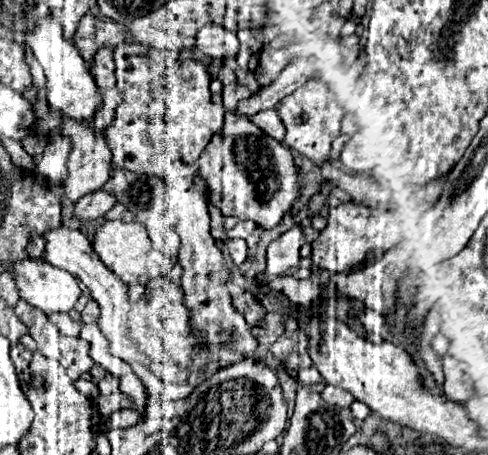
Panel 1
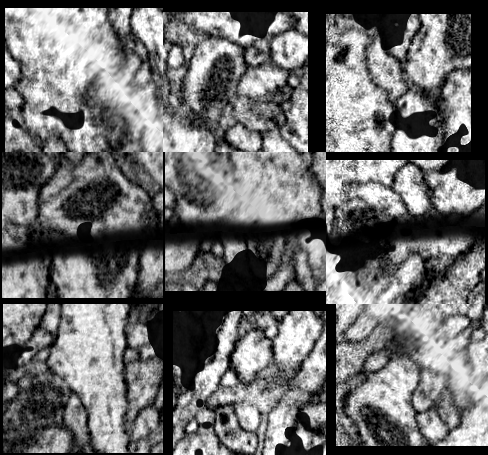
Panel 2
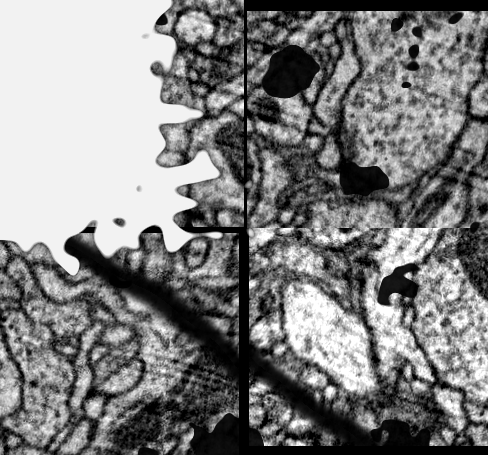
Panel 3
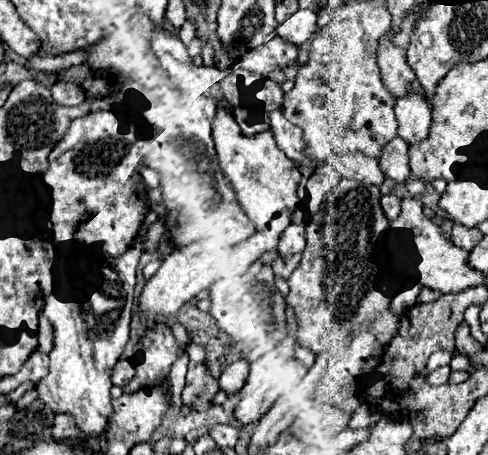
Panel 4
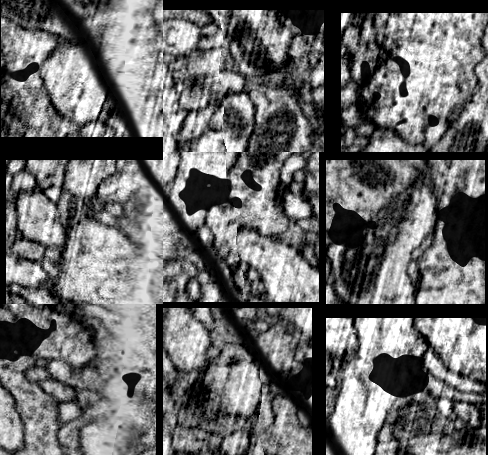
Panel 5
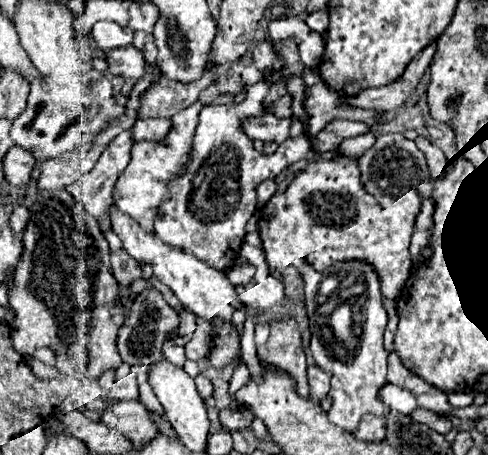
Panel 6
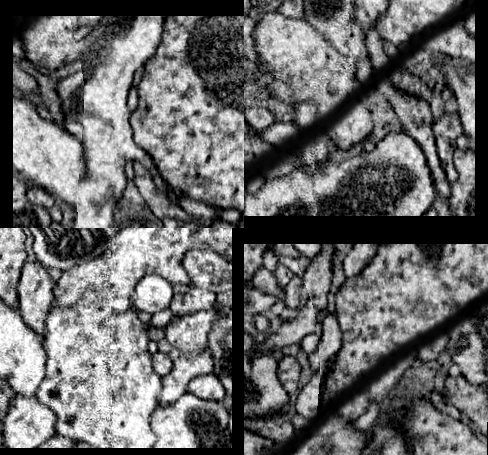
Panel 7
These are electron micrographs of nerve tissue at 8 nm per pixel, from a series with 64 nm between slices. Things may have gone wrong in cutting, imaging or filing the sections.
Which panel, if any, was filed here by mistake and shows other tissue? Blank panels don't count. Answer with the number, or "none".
none

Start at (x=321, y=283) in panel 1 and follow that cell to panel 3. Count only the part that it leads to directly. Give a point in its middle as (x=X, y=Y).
(x=225, y=282)

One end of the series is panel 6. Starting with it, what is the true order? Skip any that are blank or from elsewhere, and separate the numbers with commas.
6, 4, 2, 5, 7, 3, 1

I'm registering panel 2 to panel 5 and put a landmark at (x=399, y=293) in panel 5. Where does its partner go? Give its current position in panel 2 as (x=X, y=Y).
(x=66, y=267)

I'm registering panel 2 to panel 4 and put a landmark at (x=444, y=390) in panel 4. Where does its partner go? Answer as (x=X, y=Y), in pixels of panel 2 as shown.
(x=467, y=350)

